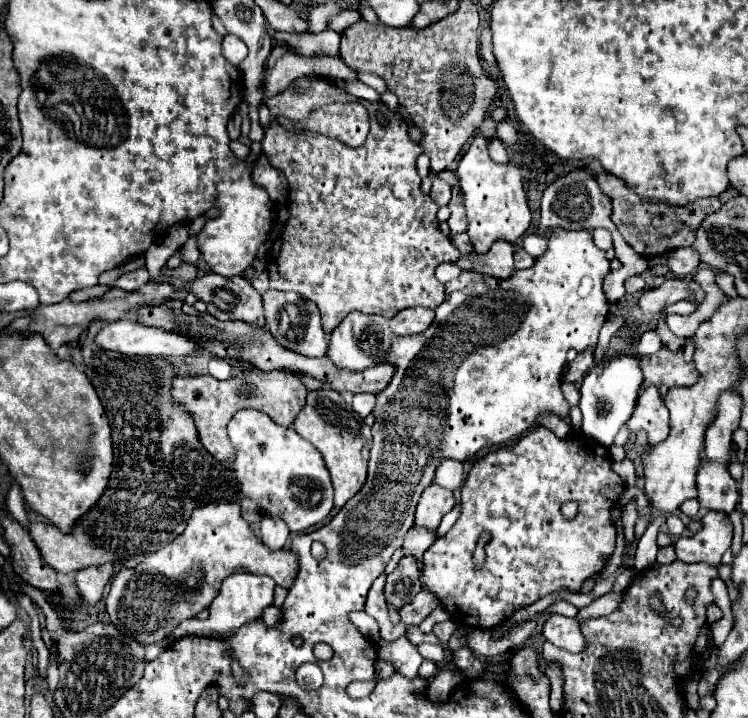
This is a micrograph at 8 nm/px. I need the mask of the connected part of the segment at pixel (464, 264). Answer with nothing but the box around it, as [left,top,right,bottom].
[455,244,513,278]

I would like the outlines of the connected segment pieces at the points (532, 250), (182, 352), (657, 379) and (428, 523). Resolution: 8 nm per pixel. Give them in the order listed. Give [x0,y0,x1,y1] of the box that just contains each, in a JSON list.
[[523,234,547,258],[95,318,199,356],[641,346,701,388],[415,484,455,530]]

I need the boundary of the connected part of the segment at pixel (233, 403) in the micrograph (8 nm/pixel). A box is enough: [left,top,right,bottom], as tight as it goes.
[173,370,307,462]

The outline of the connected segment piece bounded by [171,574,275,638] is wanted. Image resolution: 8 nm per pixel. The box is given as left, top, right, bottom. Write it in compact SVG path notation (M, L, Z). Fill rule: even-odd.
M231 574L223 580L219 594L209 606L209 618L205 622L183 622L175 628L171 638L183 636L205 636L211 638L229 638L229 634L237 632L243 624L261 618L263 610L273 602L273 588L275 582L269 576L255 576L255 574Z

